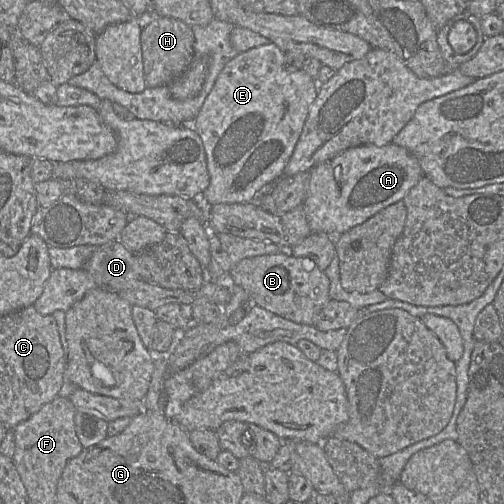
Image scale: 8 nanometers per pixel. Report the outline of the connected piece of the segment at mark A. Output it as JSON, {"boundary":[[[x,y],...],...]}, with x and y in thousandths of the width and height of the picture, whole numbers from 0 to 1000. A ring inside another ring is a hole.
{"boundary":[[[772,284],[764,290],[716,288],[688,296],[659,315],[615,337],[613,367],[601,401],[607,433],[619,464],[669,470],[706,450],[760,417],[798,397],[841,349],[823,310],[804,294]]]}

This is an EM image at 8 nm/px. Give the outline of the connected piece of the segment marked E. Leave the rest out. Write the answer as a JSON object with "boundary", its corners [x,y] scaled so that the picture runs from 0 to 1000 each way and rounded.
{"boundary":[[[540,83],[512,91],[474,105],[458,117],[435,145],[419,183],[409,192],[391,232],[379,244],[381,252],[401,276],[411,335],[417,349],[417,365],[399,387],[399,399],[411,409],[427,405],[492,403],[510,399],[520,379],[538,369],[562,347],[563,333],[581,306],[585,290],[601,258],[603,246],[613,226],[615,212],[625,200],[633,179],[629,161],[613,151],[599,137],[585,143],[571,143],[565,135],[565,103]]]}

